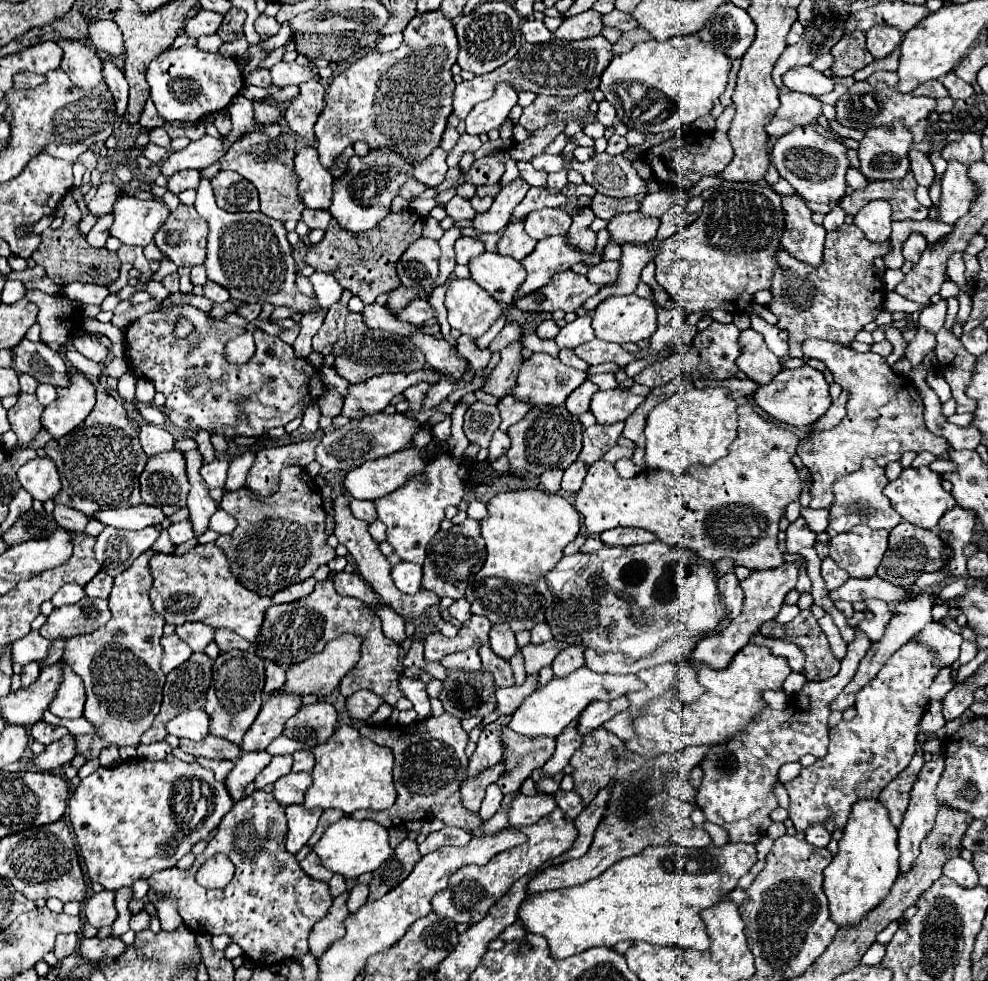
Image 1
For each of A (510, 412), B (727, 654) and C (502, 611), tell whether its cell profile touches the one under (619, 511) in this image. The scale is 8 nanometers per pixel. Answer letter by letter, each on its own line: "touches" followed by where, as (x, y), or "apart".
A: apart
B: touches (768, 568)
C: touches (578, 512)

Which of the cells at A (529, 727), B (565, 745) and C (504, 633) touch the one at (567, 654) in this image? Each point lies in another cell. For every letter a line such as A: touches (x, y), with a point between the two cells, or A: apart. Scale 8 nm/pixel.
A: touches (569, 672)
B: apart
C: apart

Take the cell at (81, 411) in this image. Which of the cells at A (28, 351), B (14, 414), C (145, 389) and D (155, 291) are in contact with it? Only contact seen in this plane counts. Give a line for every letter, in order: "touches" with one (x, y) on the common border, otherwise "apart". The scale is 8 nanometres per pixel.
A: touches (67, 379)
B: touches (41, 416)
C: apart
D: apart

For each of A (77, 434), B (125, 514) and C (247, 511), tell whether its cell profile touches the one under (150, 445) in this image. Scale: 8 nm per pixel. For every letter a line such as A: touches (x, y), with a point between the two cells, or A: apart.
A: touches (139, 443)
B: apart
C: apart

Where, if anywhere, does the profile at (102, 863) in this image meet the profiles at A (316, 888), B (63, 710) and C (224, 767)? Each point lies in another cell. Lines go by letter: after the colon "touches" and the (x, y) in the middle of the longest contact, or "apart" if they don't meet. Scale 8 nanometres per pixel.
A: touches (160, 870)
B: apart
C: touches (210, 770)

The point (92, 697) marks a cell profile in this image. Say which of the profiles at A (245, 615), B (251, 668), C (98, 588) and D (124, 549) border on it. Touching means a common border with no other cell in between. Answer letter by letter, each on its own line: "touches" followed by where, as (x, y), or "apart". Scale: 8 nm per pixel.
A: touches (149, 591)
B: apart
C: touches (110, 589)
D: touches (131, 564)

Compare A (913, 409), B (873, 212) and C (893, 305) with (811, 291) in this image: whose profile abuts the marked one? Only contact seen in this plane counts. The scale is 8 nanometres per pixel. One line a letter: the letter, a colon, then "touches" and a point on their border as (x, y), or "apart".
A: touches (822, 339)
B: touches (866, 237)
C: touches (883, 299)

